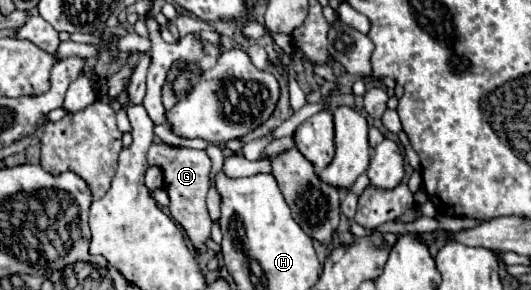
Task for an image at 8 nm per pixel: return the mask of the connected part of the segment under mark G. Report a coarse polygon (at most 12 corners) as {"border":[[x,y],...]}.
{"border":[[152,144],[170,214],[198,252],[210,238],[210,158]]}

